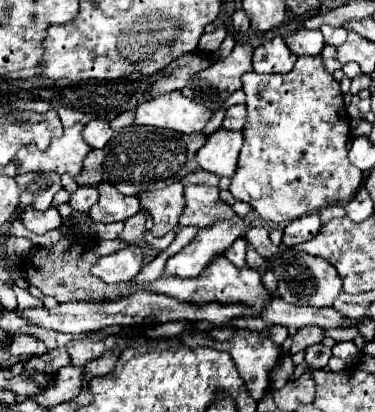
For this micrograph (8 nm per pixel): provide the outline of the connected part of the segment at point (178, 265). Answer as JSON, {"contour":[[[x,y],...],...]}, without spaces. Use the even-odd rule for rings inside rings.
{"contour":[[[233,217],[229,221],[219,221],[207,229],[199,229],[187,247],[167,259],[163,275],[177,275],[183,279],[201,275],[207,263],[229,249],[233,241],[245,233],[245,229],[247,223],[241,217]]]}

